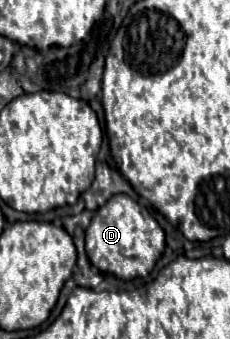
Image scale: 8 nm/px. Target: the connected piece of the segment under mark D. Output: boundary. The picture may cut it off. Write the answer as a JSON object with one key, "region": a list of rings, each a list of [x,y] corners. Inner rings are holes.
{"region":[[[124,193],[114,195],[106,205],[102,205],[92,217],[90,227],[86,229],[86,253],[92,265],[126,281],[146,277],[154,269],[164,247],[166,243],[162,227],[156,223],[146,207],[138,205]]]}

